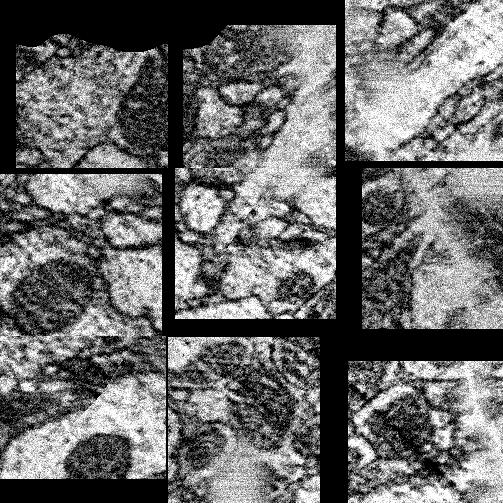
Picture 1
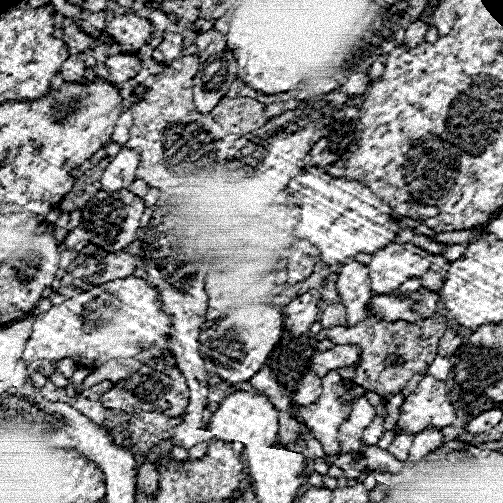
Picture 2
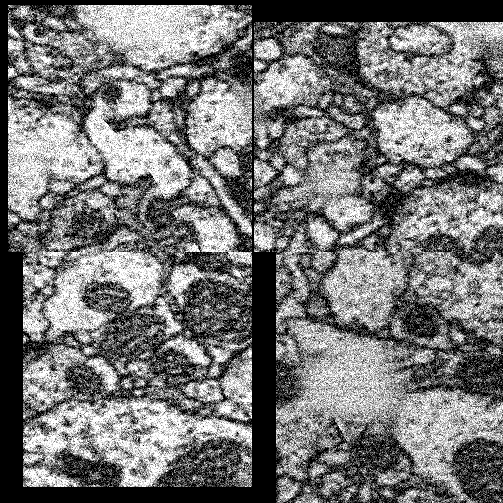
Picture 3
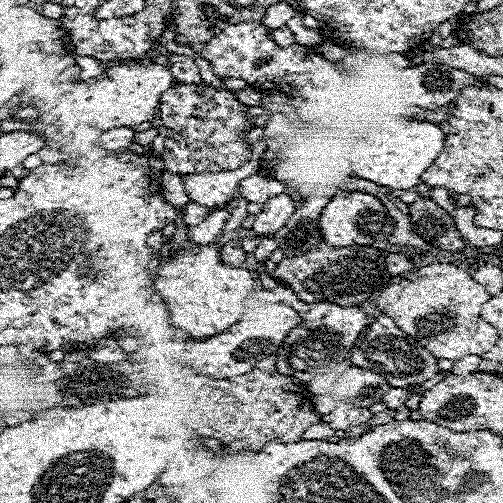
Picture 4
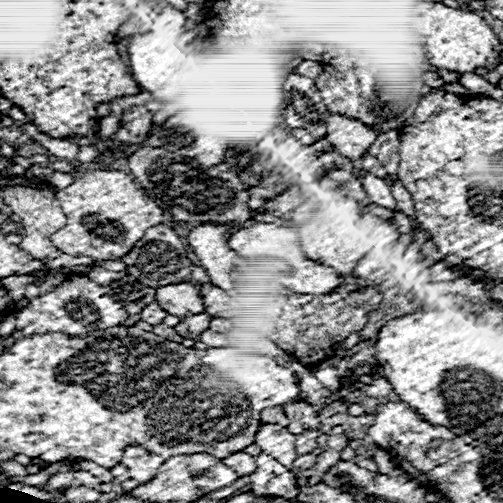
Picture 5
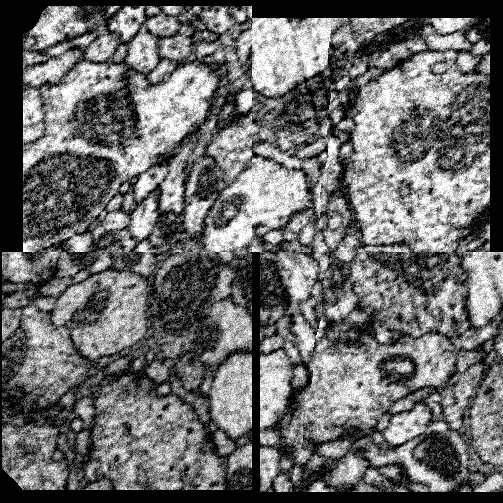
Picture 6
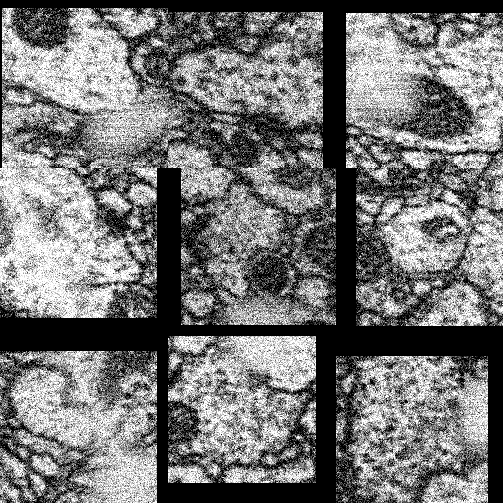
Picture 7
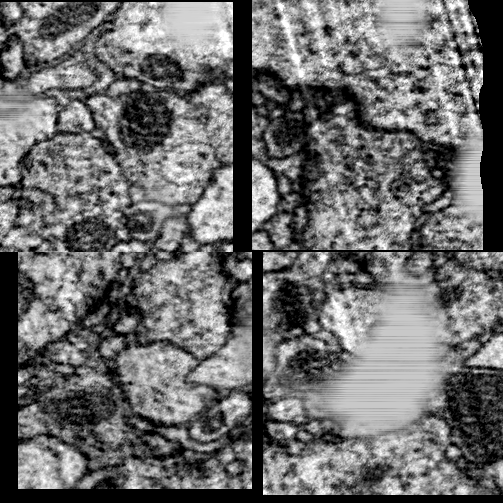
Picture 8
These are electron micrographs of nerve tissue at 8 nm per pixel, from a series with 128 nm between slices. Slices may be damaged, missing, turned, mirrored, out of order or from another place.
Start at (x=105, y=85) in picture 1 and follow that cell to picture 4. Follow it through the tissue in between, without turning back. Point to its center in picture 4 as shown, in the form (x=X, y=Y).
(x=116, y=39)

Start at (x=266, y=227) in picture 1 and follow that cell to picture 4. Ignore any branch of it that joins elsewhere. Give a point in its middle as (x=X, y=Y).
(x=231, y=255)

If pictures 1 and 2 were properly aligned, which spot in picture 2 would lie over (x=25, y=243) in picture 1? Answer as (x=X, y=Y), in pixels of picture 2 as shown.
(x=490, y=193)

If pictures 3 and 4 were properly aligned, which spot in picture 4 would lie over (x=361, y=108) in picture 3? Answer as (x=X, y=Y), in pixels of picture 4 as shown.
(x=178, y=73)

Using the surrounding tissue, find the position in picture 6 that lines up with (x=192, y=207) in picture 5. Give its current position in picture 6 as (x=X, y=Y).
(x=184, y=274)

